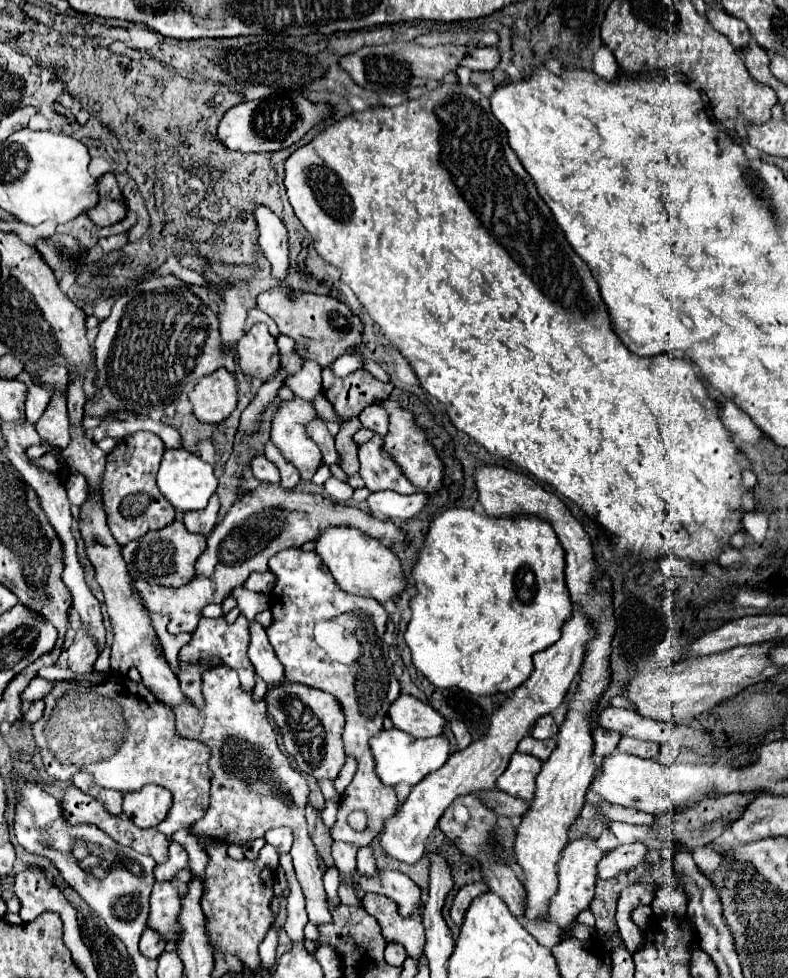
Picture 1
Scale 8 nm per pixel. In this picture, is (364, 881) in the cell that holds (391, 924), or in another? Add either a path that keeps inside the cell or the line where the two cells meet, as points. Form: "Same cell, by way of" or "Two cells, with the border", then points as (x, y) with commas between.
Two cells, with the border (366, 893), (381, 894), (396, 901), (401, 915), (410, 915), (420, 910)

